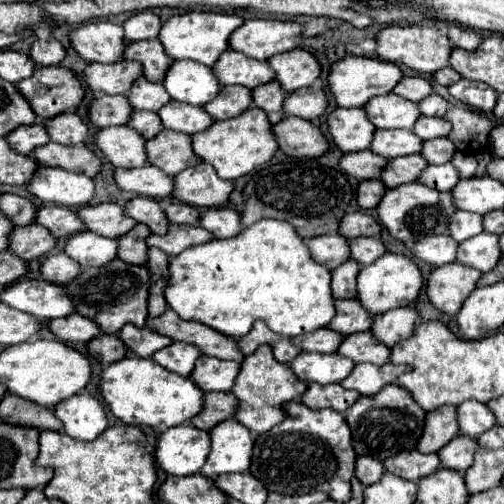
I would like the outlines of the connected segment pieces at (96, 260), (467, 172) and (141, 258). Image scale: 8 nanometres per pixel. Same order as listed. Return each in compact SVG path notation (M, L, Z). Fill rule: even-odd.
M81 231L67 241L65 253L83 267L107 265L117 259L117 239L107 239L91 231Z
M457 151L451 163L457 167L461 177L475 177L475 173L477 173L477 159L475 159L475 155Z
M139 223L135 225L129 233L125 233L119 239L119 259L135 265L145 265L147 263L147 243L145 239L151 235L151 231Z

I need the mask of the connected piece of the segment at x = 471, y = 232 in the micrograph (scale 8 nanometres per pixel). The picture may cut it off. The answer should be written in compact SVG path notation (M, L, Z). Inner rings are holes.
M459 211L451 217L449 223L449 235L455 241L465 241L471 239L475 235L479 235L483 231L483 215L479 213L467 213L467 211Z

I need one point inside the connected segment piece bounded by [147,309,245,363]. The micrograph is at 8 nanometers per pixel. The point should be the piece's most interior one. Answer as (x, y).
(213, 344)

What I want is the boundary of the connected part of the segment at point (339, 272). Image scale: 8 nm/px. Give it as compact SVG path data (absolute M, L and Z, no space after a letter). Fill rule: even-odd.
M353 259L345 261L337 269L333 269L333 297L335 299L353 299L357 293L357 275L359 275L361 265L355 263Z

